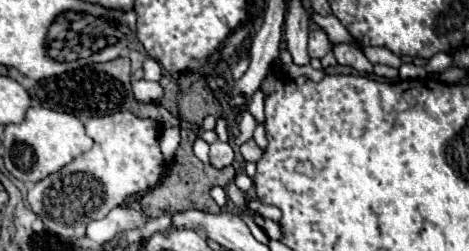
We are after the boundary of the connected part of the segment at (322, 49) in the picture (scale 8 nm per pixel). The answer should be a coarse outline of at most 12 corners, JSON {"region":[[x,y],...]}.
{"region":[[310,30],[308,54],[324,58],[330,40],[324,30]]}

